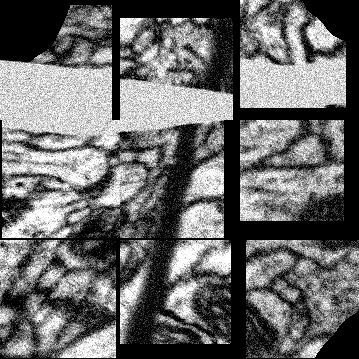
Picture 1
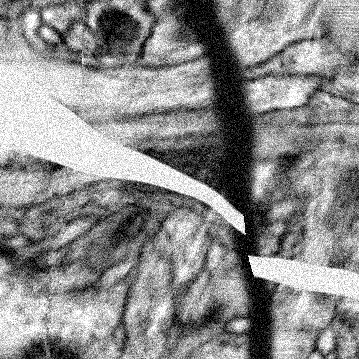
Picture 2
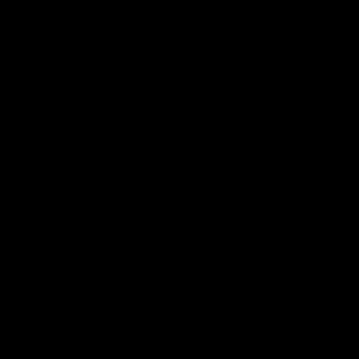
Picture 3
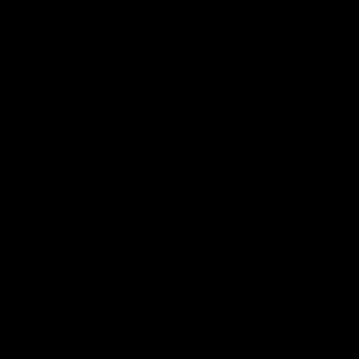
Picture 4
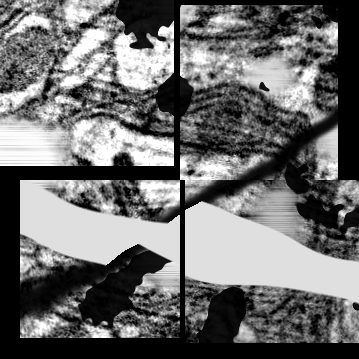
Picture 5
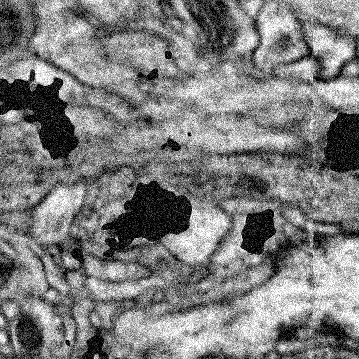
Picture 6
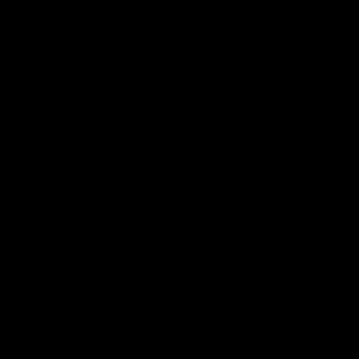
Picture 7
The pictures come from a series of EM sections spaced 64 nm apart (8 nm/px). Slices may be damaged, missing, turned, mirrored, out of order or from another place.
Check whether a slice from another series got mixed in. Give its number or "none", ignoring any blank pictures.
5

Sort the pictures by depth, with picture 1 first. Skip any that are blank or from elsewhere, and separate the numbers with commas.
1, 2, 6

